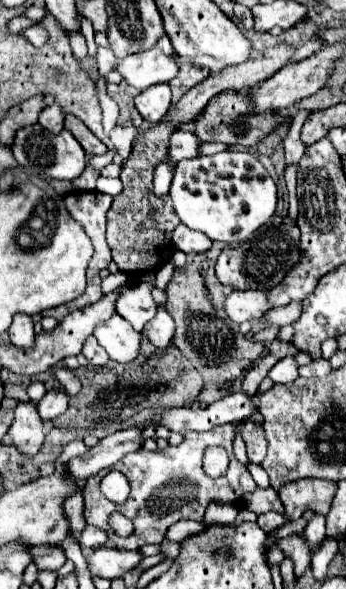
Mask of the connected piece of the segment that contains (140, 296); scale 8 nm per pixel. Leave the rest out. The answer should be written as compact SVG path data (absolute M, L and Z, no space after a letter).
M136 284L136 286L124 286L120 290L118 302L116 302L116 310L122 318L126 318L134 330L142 330L146 322L152 320L152 316L156 316L156 308L158 304L154 302L154 298L150 296L150 284Z

